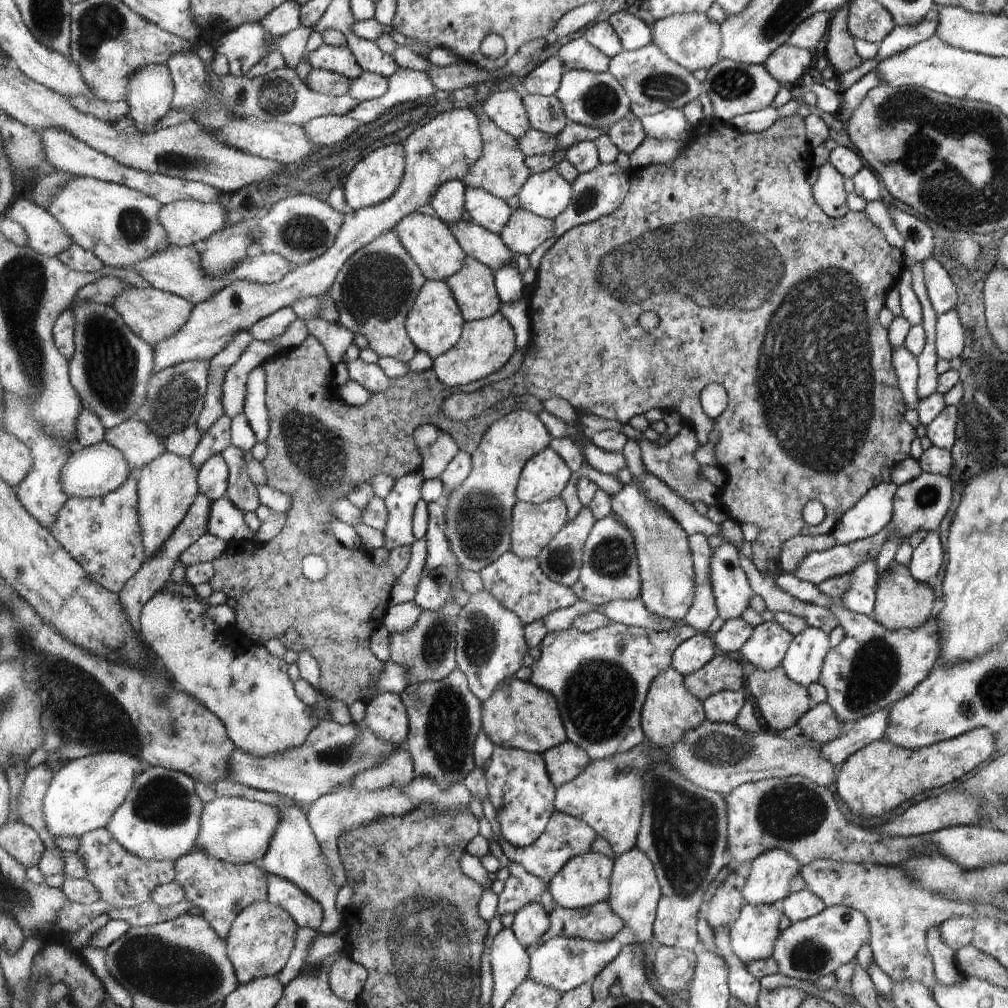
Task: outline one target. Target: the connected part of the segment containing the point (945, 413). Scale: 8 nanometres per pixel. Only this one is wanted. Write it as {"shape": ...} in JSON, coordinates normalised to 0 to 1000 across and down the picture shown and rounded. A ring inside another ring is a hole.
{"shape":[[[948,402],[937,403],[936,407],[918,424],[918,435],[926,442],[941,446],[946,439],[946,423],[949,419]]]}

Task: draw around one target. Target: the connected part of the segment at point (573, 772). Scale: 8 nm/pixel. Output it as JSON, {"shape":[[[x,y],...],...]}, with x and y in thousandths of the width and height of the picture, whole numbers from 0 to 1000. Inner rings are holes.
{"shape":[[[564,734],[540,746],[539,752],[542,753],[546,772],[553,782],[576,770],[587,755],[581,744]]]}

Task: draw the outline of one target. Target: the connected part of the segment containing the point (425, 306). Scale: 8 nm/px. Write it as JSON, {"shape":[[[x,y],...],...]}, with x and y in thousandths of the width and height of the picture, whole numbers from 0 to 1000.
{"shape":[[[424,278],[414,294],[408,312],[404,313],[403,326],[415,347],[424,349],[428,355],[433,356],[453,343],[458,334],[461,318],[445,282],[441,279]]]}

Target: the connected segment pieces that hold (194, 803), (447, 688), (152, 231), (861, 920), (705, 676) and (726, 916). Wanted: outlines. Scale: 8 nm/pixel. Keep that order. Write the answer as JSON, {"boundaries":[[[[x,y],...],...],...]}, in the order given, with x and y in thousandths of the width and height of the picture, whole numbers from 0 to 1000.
{"boundaries":[[[[147,760],[134,774],[126,796],[108,815],[108,825],[124,843],[144,853],[173,853],[196,842],[203,797],[195,787],[189,769],[172,763]]],[[[457,664],[438,677],[418,677],[397,688],[402,697],[407,726],[403,741],[410,752],[411,770],[428,770],[439,784],[461,774],[471,764],[470,740],[479,720],[477,694],[469,688]]],[[[74,174],[59,188],[47,208],[61,220],[74,241],[110,266],[133,266],[136,260],[170,244],[166,228],[158,218],[161,200],[128,185]]],[[[834,898],[817,900],[814,905],[773,924],[764,949],[771,956],[775,968],[809,974],[811,970],[816,970],[835,956],[845,953],[852,940],[862,937],[862,928],[860,913],[854,905]]],[[[712,646],[699,661],[681,671],[680,677],[693,696],[716,685],[737,686],[735,661]]],[[[723,867],[717,877],[713,877],[707,885],[703,895],[696,900],[697,910],[705,923],[713,919],[724,922],[731,913],[740,893],[736,889],[737,878],[740,872],[735,868]]]]}

